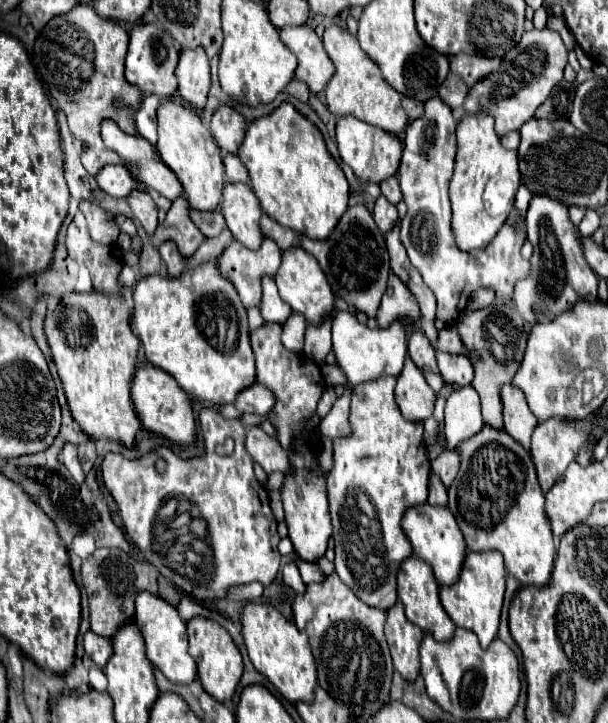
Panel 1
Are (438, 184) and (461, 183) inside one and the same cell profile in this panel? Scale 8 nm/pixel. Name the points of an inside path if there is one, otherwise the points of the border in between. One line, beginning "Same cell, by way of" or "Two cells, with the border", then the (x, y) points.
Two cells, with the border (456, 129), (456, 157), (453, 176), (449, 183), (449, 197), (450, 206), (452, 209), (452, 228), (454, 238)

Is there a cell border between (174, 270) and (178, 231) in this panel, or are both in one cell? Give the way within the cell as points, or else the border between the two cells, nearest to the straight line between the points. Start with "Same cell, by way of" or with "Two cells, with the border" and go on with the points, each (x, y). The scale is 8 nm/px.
Two cells, with the border (159, 250), (161, 248), (161, 245), (166, 240), (172, 239), (177, 244), (177, 247), (179, 248), (181, 255), (183, 256)

